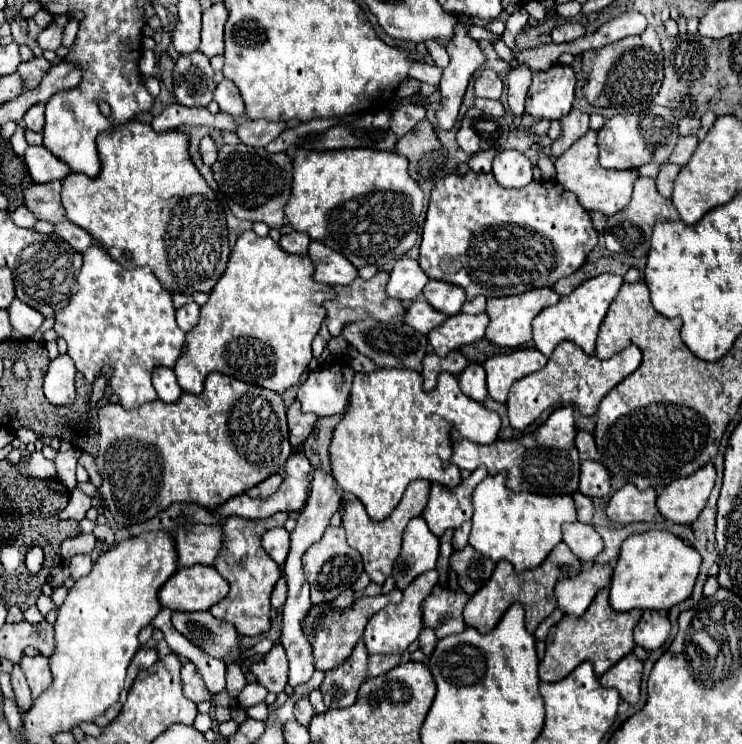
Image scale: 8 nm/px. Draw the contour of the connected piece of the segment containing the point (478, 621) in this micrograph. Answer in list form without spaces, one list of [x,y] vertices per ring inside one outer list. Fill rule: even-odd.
[[[559,543],[539,567],[523,571],[523,573],[517,573],[509,561],[499,561],[491,579],[475,595],[469,597],[465,611],[463,611],[465,623],[469,627],[475,627],[477,631],[487,633],[499,623],[499,619],[503,617],[503,613],[507,611],[509,605],[523,603],[527,631],[535,633],[537,625],[547,617],[547,613],[551,613],[555,609],[555,583],[557,583],[557,579],[561,575],[577,575],[581,569],[583,569],[581,561],[571,553],[571,549],[565,543]]]

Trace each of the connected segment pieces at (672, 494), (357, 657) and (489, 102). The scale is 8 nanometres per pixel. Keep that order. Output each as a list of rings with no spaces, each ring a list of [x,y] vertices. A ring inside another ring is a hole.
[[[707,463],[695,475],[687,479],[675,479],[671,487],[665,487],[657,497],[657,509],[673,523],[689,525],[703,511],[711,487],[715,483],[715,467]]]
[[[359,641],[349,661],[325,673],[321,693],[327,709],[343,709],[355,703],[359,687],[367,681],[367,659],[367,647],[363,641]]]
[[[475,99],[475,107],[479,107],[481,111],[485,111],[487,115],[493,115],[493,117],[503,117],[505,115],[505,107],[501,101],[495,101],[495,99]]]

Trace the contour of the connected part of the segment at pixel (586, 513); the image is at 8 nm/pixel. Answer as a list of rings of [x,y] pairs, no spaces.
[[[577,491],[573,497],[575,497],[577,517],[579,517],[579,521],[583,521],[583,523],[591,523],[593,513],[595,513],[595,509],[593,509],[593,501],[591,501],[589,497],[585,497],[583,493],[579,493],[579,491]]]

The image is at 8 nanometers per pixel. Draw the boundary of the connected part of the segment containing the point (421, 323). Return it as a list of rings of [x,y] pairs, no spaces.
[[[417,299],[407,309],[407,315],[405,315],[405,323],[411,325],[411,327],[415,327],[419,333],[425,333],[425,335],[431,329],[439,327],[445,319],[447,319],[447,315],[443,315],[439,311],[433,311],[433,307],[425,299]]]

